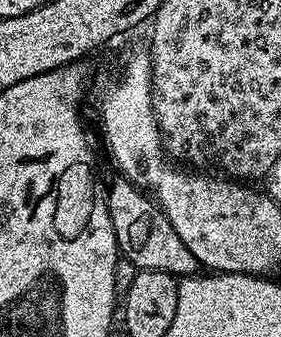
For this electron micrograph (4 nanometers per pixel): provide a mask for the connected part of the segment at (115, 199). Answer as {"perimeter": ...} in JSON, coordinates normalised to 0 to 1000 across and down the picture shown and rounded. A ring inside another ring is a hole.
{"perimeter":[[[434,525],[413,531],[381,561],[374,588],[391,653],[402,656],[406,700],[416,703],[427,754],[448,777],[480,789],[484,801],[598,807],[633,828],[698,813],[708,798],[698,766],[644,715],[562,605],[477,543]]]}

